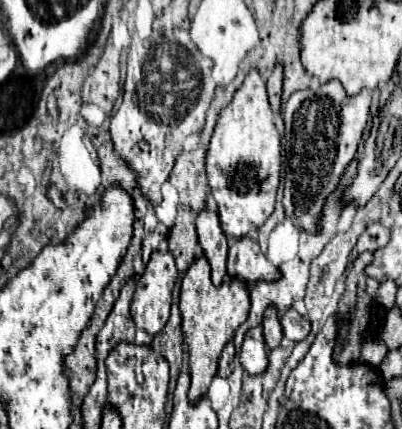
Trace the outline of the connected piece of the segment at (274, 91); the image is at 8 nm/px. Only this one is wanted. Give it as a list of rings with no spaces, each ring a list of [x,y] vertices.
[[[275,64],[267,80],[267,94],[269,94],[269,102],[275,114],[279,112],[279,106],[281,106],[281,92],[283,92],[281,86],[283,86],[283,64]]]

